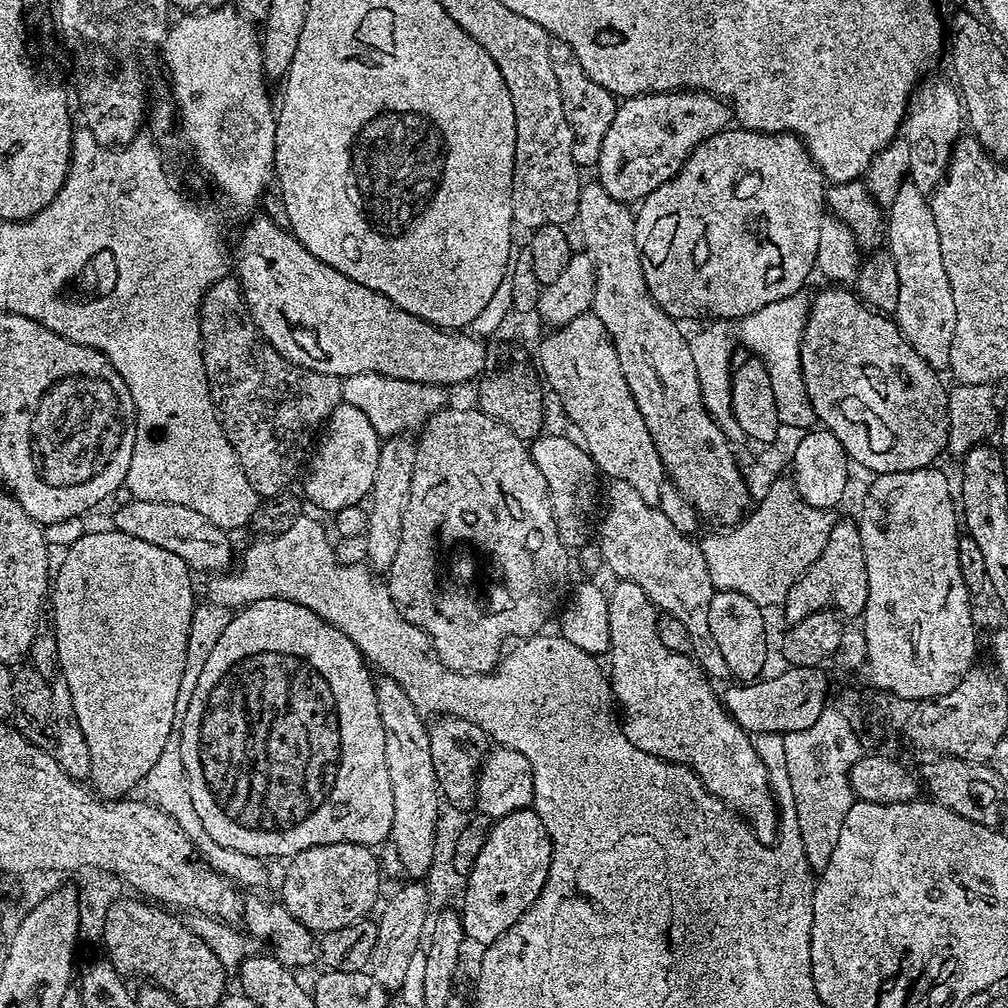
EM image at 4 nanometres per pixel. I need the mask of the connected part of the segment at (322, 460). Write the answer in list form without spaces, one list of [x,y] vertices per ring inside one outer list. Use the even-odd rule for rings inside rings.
[[[343,402],[334,406],[319,429],[318,439],[303,473],[303,499],[307,503],[309,500],[312,504],[332,504],[341,508],[367,501],[374,486],[374,474],[378,470],[381,443],[382,437],[374,430],[374,422],[366,418],[358,406]]]

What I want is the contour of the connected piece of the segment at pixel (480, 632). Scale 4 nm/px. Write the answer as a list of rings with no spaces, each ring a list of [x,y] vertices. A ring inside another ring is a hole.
[[[445,406],[435,412],[433,416],[428,417],[427,424],[423,425],[422,431],[419,433],[419,435],[421,434],[420,440],[415,441],[414,478],[410,478],[410,494],[406,498],[406,506],[402,514],[402,542],[398,542],[398,554],[394,554],[394,562],[388,567],[386,573],[388,593],[394,606],[398,606],[398,614],[402,614],[402,618],[406,622],[422,629],[436,655],[440,657],[441,663],[451,672],[492,671],[502,659],[502,653],[505,651],[504,643],[507,640],[520,642],[527,637],[537,635],[543,629],[540,627],[547,622],[548,615],[552,611],[553,613],[557,611],[566,592],[564,587],[568,584],[568,556],[570,556],[570,552],[564,547],[562,539],[558,536],[546,480],[538,470],[538,466],[534,464],[534,458],[529,452],[529,445],[518,439],[509,428],[502,426],[502,422],[490,418],[485,412],[479,411],[475,407],[472,408]],[[463,564],[470,572],[475,568],[481,568],[484,571],[480,576],[480,593],[477,596],[475,586],[464,584],[463,578],[460,577],[460,568]]]

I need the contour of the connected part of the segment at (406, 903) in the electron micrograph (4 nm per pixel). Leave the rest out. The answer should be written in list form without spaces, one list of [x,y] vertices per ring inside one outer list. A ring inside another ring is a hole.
[[[420,882],[405,883],[388,901],[383,901],[384,913],[378,916],[378,938],[374,942],[370,965],[372,977],[376,979],[378,986],[382,986],[390,994],[399,993],[402,982],[406,979],[410,958],[414,958],[414,954],[421,947],[426,936],[426,925],[430,920],[425,885]]]

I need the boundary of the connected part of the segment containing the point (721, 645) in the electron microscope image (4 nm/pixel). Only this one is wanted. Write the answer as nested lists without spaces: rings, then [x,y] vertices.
[[[713,591],[710,598],[710,610],[708,611],[708,625],[714,642],[718,642],[718,651],[722,658],[726,658],[726,666],[729,673],[740,682],[755,682],[765,675],[764,663],[768,660],[768,632],[764,629],[765,609],[759,608],[746,594],[737,592]]]

